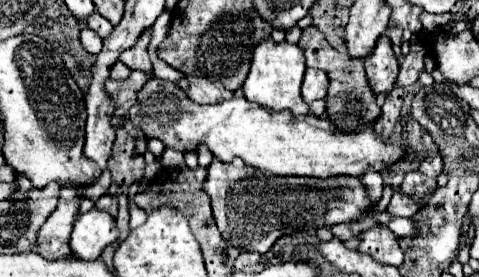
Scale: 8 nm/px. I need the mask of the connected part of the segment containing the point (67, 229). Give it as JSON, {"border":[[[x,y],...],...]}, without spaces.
{"border":[[[62,188],[62,192],[60,192],[62,210],[54,210],[38,232],[36,250],[42,252],[44,258],[72,256],[72,252],[68,248],[68,236],[72,232],[72,220],[78,214],[80,196],[82,194],[74,188]]]}

